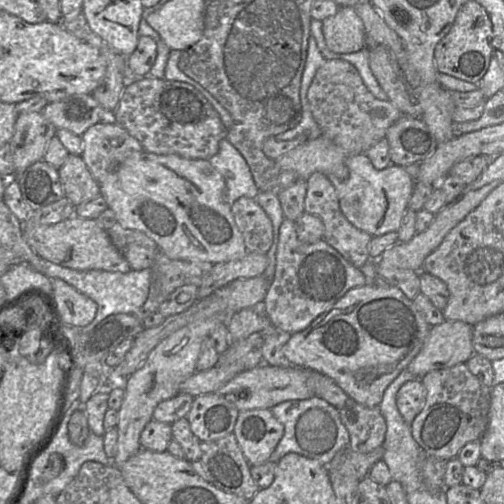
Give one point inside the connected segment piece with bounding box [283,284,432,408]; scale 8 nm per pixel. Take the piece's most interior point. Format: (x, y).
(368, 337)

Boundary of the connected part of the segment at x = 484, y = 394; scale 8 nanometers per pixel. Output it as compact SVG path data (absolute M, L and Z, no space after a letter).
M459 363L449 368L433 370L420 381L427 391L426 402L421 412L411 423L411 434L417 444L428 455L449 461L456 458L461 448L469 442L479 441L485 433L491 404L491 388L485 386L468 369L466 363Z

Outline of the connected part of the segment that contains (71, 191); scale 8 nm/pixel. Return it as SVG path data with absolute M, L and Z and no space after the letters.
M69 154L58 171L64 196L75 207L100 194L100 184L90 173L81 155Z

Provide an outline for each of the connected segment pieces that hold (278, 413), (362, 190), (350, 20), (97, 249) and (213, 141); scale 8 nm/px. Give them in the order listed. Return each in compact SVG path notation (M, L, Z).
M321 398L288 400L275 405L270 411L284 427L283 436L269 458L270 462L277 463L288 453L297 453L328 465L338 451L348 446L349 434L341 422L338 409Z
M365 153L349 155L346 158L349 176L340 180L333 175L326 175L332 182L341 212L356 228L373 236L380 236L389 232L397 232L401 226L403 216L409 209L415 179L403 166L391 164L387 168L376 169Z
M340 7L336 14L324 19L322 32L328 49L338 54L358 52L366 46L363 21L353 7Z
M73 215L59 223L51 225L31 224L29 219L23 222L24 235L31 248L42 258L54 264L75 270L105 270L127 273L130 264L112 243L108 230L100 226L96 219L81 218Z
M150 76L130 79L127 82L112 114L112 120L134 137L143 151L158 155L176 154L187 159L210 160L218 152L219 143L226 137L227 131L213 106L193 86Z

